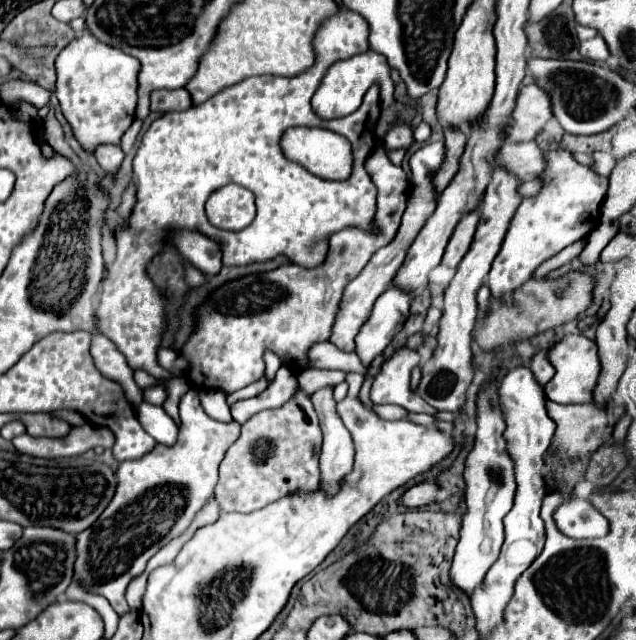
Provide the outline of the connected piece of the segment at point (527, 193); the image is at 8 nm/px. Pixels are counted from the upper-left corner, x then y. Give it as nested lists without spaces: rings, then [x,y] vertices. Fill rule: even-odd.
[[[534,179],[532,181],[524,182],[520,187],[519,191],[523,197],[530,197],[537,195],[543,185],[543,181],[540,179]]]

